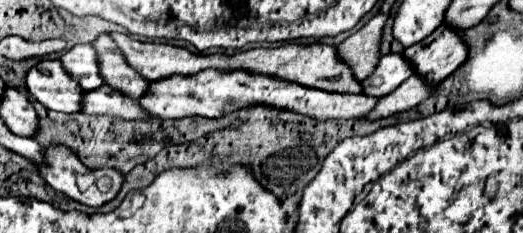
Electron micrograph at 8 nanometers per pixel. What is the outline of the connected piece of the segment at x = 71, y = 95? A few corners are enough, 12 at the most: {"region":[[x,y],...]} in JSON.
{"region":[[61,60],[37,62],[29,94],[49,110],[81,112],[83,88]]}

